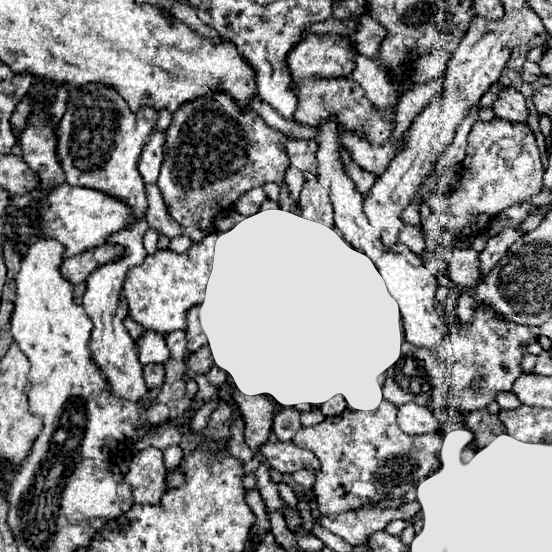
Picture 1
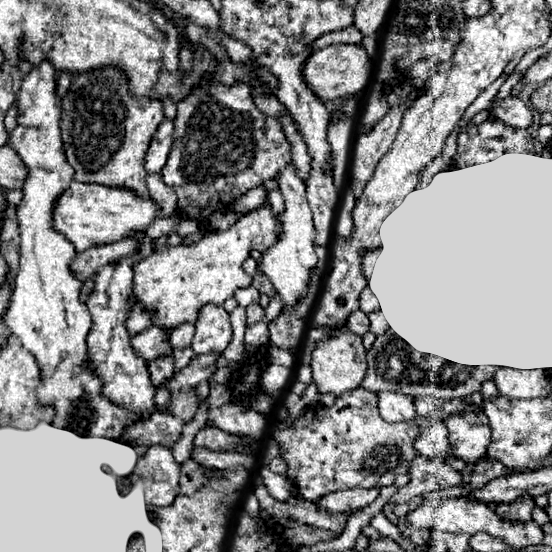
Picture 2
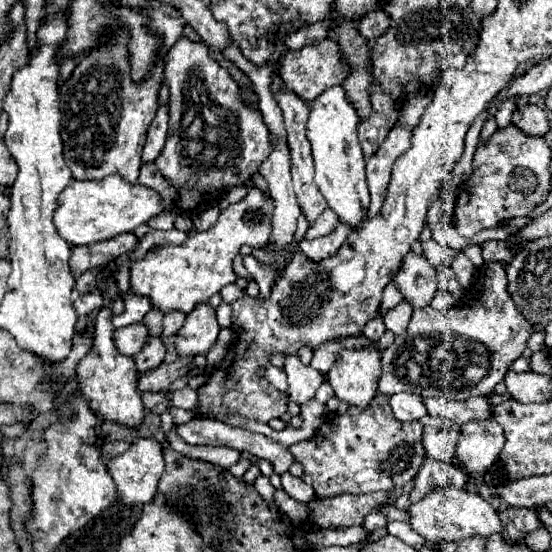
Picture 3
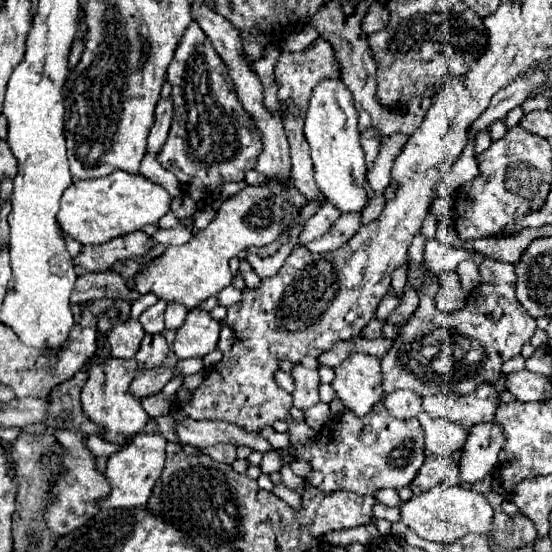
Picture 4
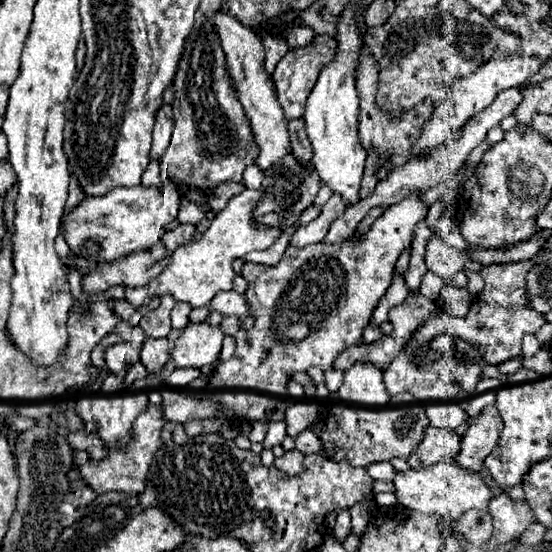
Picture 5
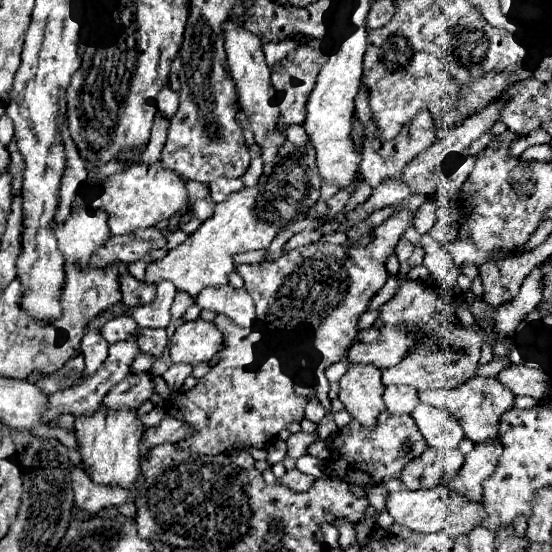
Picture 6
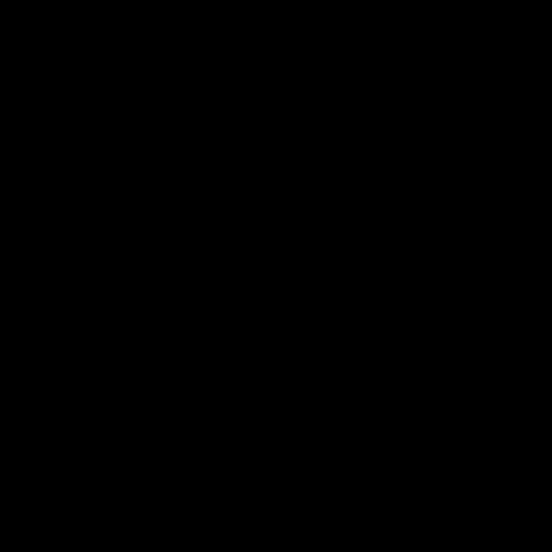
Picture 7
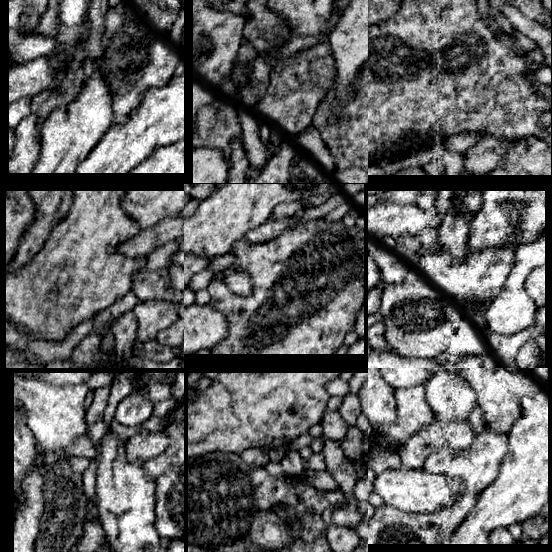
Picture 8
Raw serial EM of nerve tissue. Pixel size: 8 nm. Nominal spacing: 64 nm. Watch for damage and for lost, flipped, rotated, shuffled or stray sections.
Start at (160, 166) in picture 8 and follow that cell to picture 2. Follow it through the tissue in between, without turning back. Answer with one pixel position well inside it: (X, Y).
(89, 216)

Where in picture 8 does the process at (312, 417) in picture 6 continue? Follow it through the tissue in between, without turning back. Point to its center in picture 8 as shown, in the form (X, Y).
(334, 425)

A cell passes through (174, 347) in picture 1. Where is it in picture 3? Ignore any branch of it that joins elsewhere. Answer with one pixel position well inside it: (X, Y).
(173, 321)

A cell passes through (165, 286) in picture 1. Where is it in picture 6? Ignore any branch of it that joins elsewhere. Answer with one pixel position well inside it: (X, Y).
(290, 185)

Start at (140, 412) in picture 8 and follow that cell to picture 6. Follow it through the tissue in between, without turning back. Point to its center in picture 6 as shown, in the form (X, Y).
(129, 395)

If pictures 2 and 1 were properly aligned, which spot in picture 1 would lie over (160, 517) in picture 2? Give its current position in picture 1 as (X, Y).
(149, 516)

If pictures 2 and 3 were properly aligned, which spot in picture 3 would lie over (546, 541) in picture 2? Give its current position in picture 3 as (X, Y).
(551, 543)

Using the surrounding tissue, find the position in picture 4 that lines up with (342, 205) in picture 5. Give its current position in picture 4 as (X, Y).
(340, 208)

